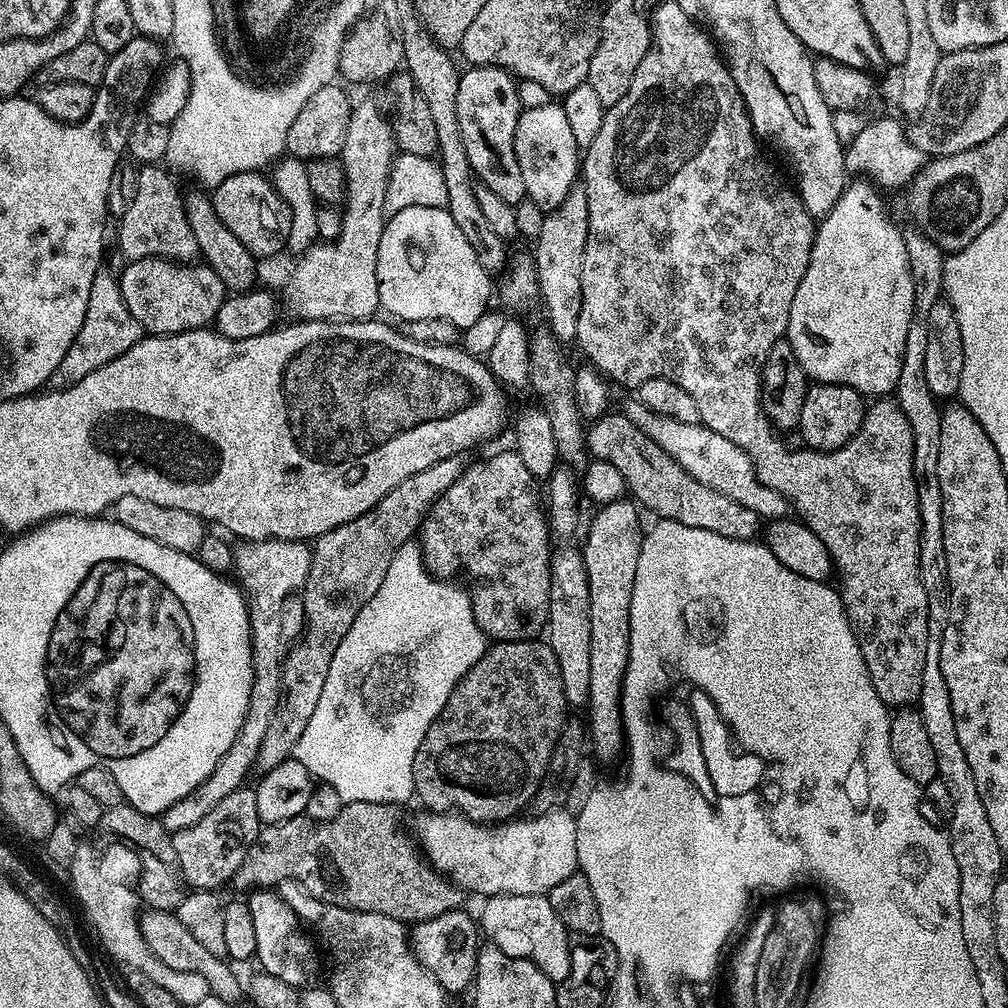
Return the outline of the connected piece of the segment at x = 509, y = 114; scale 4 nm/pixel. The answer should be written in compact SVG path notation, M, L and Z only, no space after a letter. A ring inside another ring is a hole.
M478 64L460 72L458 82L458 126L462 130L462 146L466 146L466 158L472 167L472 175L479 183L490 186L498 198L510 202L513 206L525 199L524 175L518 166L518 158L514 154L514 130L518 126L522 107L517 88L517 77L504 68L494 64Z

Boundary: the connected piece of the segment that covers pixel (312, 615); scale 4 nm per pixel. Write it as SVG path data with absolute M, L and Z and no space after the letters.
M463 455L447 456L445 460L426 466L418 474L406 478L390 494L386 494L369 512L338 526L332 532L322 534L315 541L306 564L304 580L304 633L296 648L289 647L284 658L284 686L280 698L280 708L271 719L262 746L259 748L256 768L265 773L291 757L293 746L301 738L314 706L322 694L326 674L330 674L330 658L338 650L338 642L346 638L346 630L354 626L358 610L374 598L390 562L403 544L409 543L417 533L432 503L464 472L466 460Z

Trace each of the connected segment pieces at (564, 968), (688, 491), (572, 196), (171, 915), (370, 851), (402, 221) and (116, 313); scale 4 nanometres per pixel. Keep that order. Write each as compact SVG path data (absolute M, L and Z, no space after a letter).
M547 895L489 896L483 904L484 909L478 913L479 927L490 943L502 950L502 954L534 962L534 966L554 982L568 977L572 965L572 948L568 944L570 933L558 914L554 914L554 906L550 906Z
M608 410L589 423L586 439L589 453L595 459L611 462L622 474L631 499L645 509L648 507L653 517L710 530L731 540L750 540L761 531L762 520L754 514L754 510L734 502L734 498L726 498L726 494L704 486L698 482L698 478L686 474L686 470L682 470L682 466L678 466L678 462L674 462L674 458L670 458L670 454L666 454L658 442L634 426L634 422L623 411Z
M573 186L570 194L560 204L547 213L542 222L542 232L534 239L534 259L536 261L536 283L540 285L540 296L544 300L544 312L548 315L547 327L552 329L561 345L571 345L576 339L578 314L582 314L582 258L586 250L588 233L588 203L583 186Z
M149 908L139 913L138 919L140 929L150 946L150 950L162 962L166 962L166 966L170 966L170 970L186 970L187 972L202 974L202 978L206 978L208 983L209 993L219 1000L235 1002L239 998L240 988L236 985L235 974L232 973L233 965L227 959L215 956L206 950L190 934L189 930L186 930L186 926L179 920L175 911L163 912L162 910Z
M306 815L295 816L286 822L263 825L242 866L232 875L231 887L246 888L245 890L275 889L276 885L284 880L296 880L305 892L322 902L330 902L346 910L386 914L386 918L403 920L408 926L422 920L437 918L440 914L446 914L457 907L456 885L441 876L428 863L409 837L408 841L396 832L332 833L332 830L333 822L317 822Z
M410 206L406 210L398 210L391 213L387 217L384 229L382 230L382 242L378 242L378 264L376 266L376 274L378 276L378 298L380 299L380 308L388 311L390 315L397 316L400 322L409 320L445 320L454 325L458 330L463 330L474 326L474 322L478 322L478 318L482 318L482 314L489 311L488 295L493 295L494 284L489 280L490 274L483 270L480 272L482 265L478 260L468 260L468 248L416 248L416 206Z
M107 270L94 274L94 283L90 285L90 302L86 302L86 318L82 318L82 330L74 338L70 350L66 350L66 358L58 362L58 370L54 370L50 384L53 389L68 388L77 384L86 374L94 374L106 362L114 362L130 346L134 346L145 335L144 327L126 310L126 302L122 298L119 279L111 276Z

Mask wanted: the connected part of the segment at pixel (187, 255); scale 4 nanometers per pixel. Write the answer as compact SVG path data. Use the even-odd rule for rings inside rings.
M145 163L136 173L136 189L134 196L125 208L125 212L118 217L120 233L116 240L120 243L120 252L125 261L150 260L175 260L177 262L192 262L200 256L200 247L194 238L194 230L190 230L190 222L186 218L182 188L172 181L173 173L167 167L157 166L155 163Z

